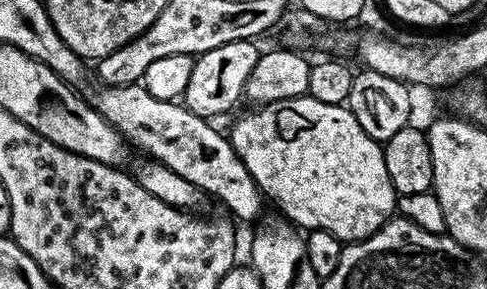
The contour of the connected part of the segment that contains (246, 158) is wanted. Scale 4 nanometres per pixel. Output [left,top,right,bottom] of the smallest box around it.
[228,95,396,243]

